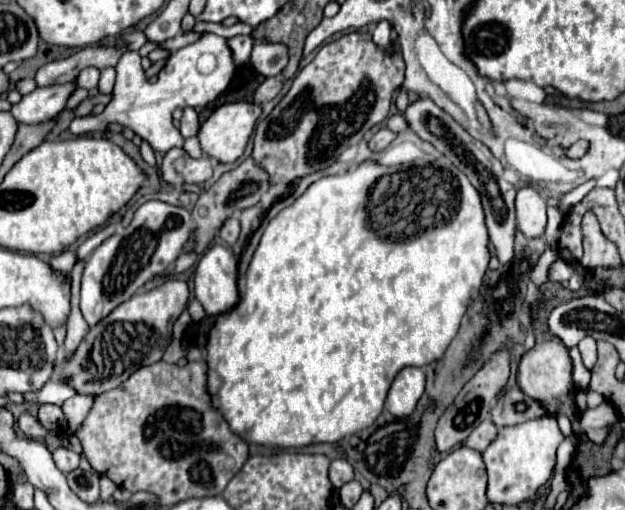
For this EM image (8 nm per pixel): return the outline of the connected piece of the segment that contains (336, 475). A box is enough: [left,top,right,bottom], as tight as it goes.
[330,458,354,488]

